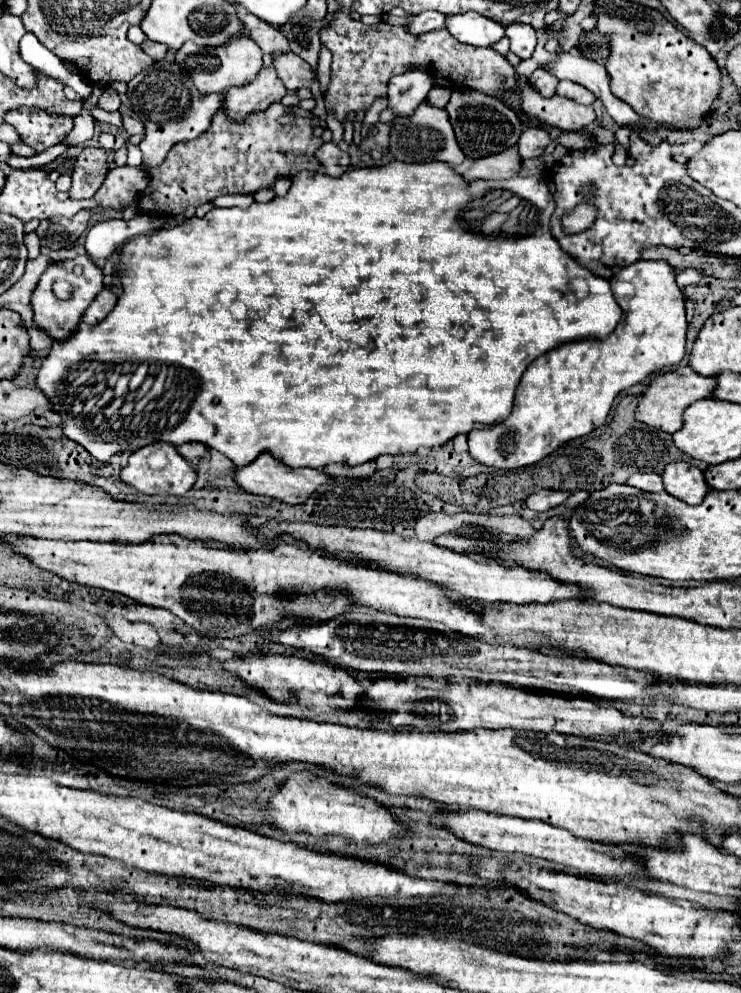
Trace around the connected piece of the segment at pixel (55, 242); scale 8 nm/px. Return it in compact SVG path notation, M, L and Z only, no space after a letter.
M80 210L72 218L42 220L36 230L36 234L40 236L40 244L50 250L60 250L60 248L72 246L82 236L82 232L88 224L88 218L90 218L90 212Z

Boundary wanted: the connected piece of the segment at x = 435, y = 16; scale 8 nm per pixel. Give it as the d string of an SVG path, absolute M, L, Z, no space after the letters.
M424 12L414 18L408 18L410 32L416 32L416 34L424 34L428 30L438 30L444 26L444 22L446 22L446 16L438 14L438 12Z

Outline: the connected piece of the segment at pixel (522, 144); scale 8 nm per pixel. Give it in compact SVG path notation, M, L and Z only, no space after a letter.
M528 126L520 140L518 140L518 150L520 150L520 156L526 160L526 158L536 158L544 152L544 148L552 142L552 138L548 136L548 132L540 126Z

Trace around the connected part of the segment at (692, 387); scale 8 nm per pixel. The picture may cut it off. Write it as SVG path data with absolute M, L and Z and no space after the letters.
M678 366L676 370L662 372L658 378L652 380L650 388L640 398L636 418L642 420L644 424L648 424L650 428L674 434L684 426L684 410L690 404L694 404L696 400L710 398L714 394L714 390L716 390L714 378L704 378L704 376L696 374L690 366Z

